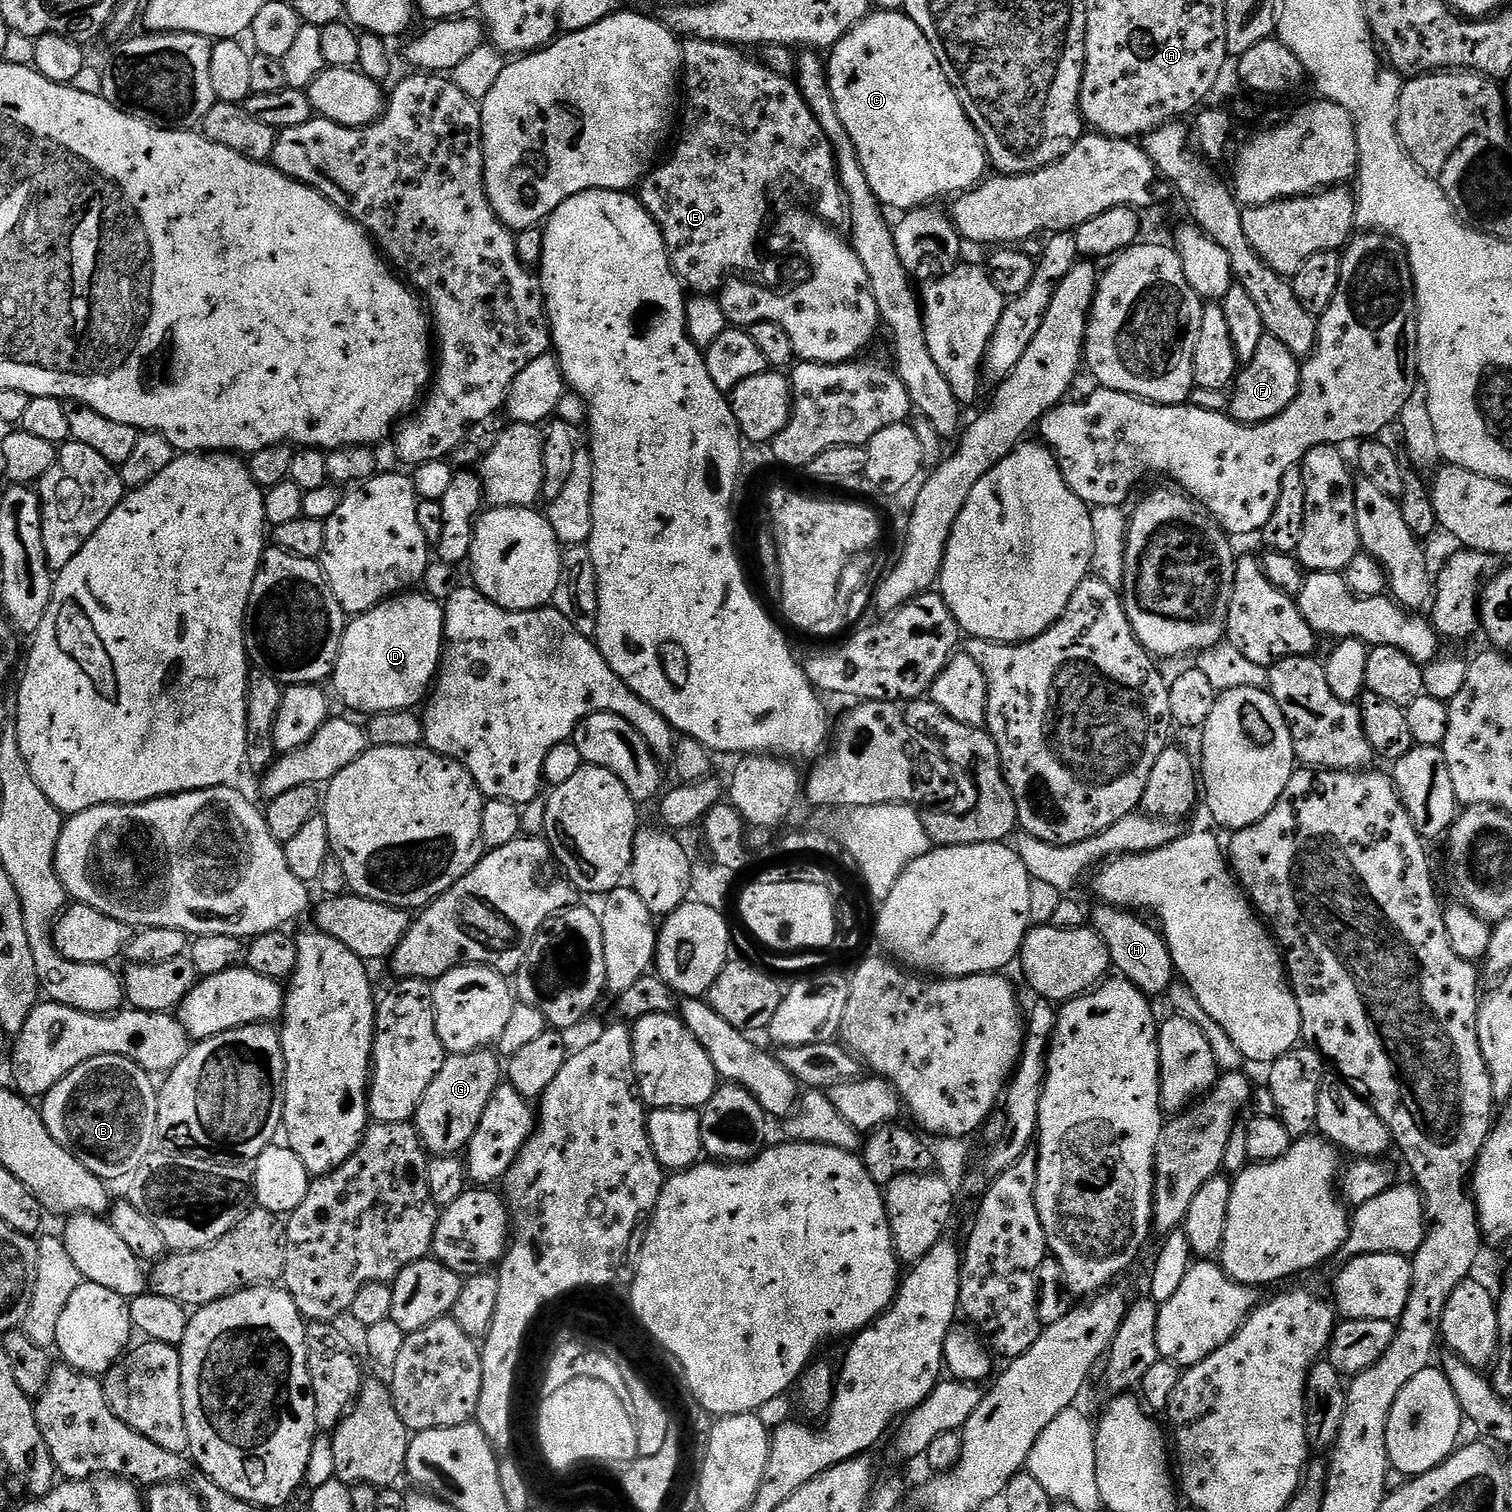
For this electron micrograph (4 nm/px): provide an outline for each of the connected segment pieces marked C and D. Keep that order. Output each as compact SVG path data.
M873 11L862 23L854 26L854 30L850 30L850 34L846 34L835 44L830 50L829 56L832 57L827 57L826 60L828 85L834 94L834 106L838 106L838 118L842 118L842 126L846 126L846 134L850 134L850 138L858 150L862 170L866 170L866 178L885 209L911 210L923 208L936 202L939 196L952 198L959 193L967 192L969 188L976 187L985 179L986 173L984 171L989 171L990 161L988 153L984 150L984 143L980 141L978 130L970 122L954 86L950 86L950 82L942 70L942 62L938 62L938 54L934 54L926 34L922 34L920 27L909 16L905 16L903 11Z
M397 594L383 600L377 608L359 613L347 621L336 669L330 677L330 684L336 687L346 707L367 714L406 712L415 709L415 704L419 705L429 695L436 673L440 670L440 657L444 651L444 605L427 594L412 595Z

